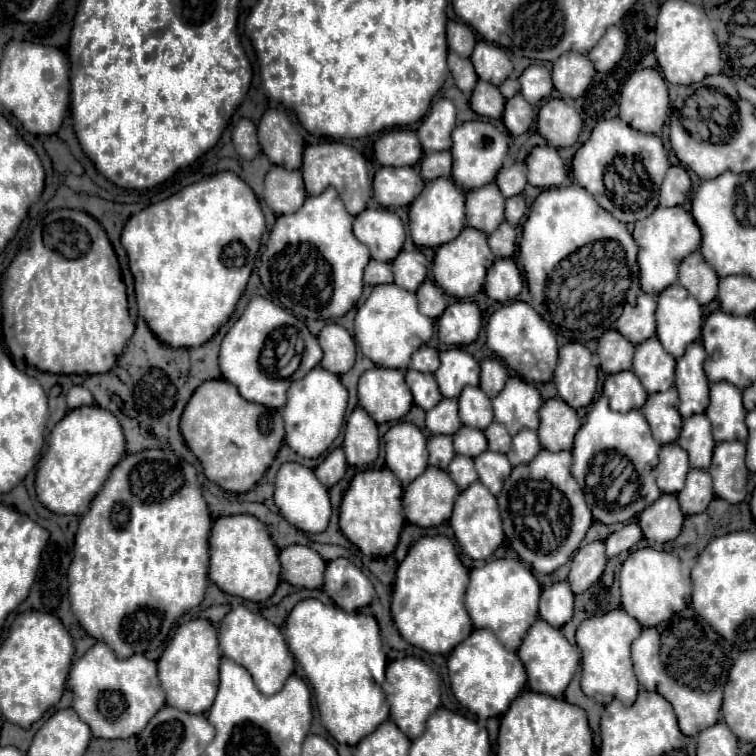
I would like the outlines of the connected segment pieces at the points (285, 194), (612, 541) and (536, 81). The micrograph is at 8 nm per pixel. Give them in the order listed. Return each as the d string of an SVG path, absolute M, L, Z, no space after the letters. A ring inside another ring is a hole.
M271 167L265 177L265 203L275 215L297 211L307 193L303 187L301 171L287 171L283 167Z
M627 523L625 527L621 527L619 531L611 533L605 539L605 547L607 547L607 557L615 557L627 549L631 549L639 539L643 537L641 527L637 523Z
M529 65L521 77L521 95L531 103L537 105L543 99L549 97L549 93L553 91L553 83L551 83L551 73L547 67L543 65Z

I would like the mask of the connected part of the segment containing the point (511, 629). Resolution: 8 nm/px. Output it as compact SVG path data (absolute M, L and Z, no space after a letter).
M497 559L471 571L471 581L465 593L465 607L475 627L493 631L505 649L517 651L525 631L537 619L539 595L541 587L537 579L519 559Z

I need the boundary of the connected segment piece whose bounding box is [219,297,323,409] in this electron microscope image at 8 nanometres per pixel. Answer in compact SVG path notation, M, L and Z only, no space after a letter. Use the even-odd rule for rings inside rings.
M253 297L249 301L249 305L245 307L243 315L233 323L233 327L227 331L223 343L221 343L221 351L219 351L219 367L221 367L221 373L223 377L233 383L241 397L249 399L251 403L259 403L259 405L265 405L269 409L279 409L285 405L285 393L289 389L291 383L259 383L259 373L263 373L261 365L259 365L259 353L265 345L265 339L277 329L277 327L283 327L283 325L289 325L289 327L295 327L299 331L299 335L303 337L305 341L305 349L303 349L303 355L301 355L301 365L297 367L297 371L291 375L293 379L301 379L307 371L311 371L319 361L321 361L321 347L317 343L317 339L307 331L307 327L295 319L291 313L287 313L285 309L273 305L269 299L263 299L263 297Z

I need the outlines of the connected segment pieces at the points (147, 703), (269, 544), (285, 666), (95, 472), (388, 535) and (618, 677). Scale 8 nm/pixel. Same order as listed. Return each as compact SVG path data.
M97 641L71 665L67 689L73 693L71 707L89 723L93 737L129 739L139 735L149 719L165 705L165 693L157 677L157 663L145 655L117 659L109 645Z
M227 515L213 523L209 537L209 579L225 593L247 601L267 601L279 585L279 549L275 547L267 527L253 515Z
M237 607L229 611L219 623L219 647L225 657L243 665L251 673L255 687L265 695L277 693L295 667L295 661L289 655L285 637L281 635L279 627L275 627L265 617L249 611L247 607Z
M97 405L69 411L51 431L49 445L37 463L37 499L53 513L83 515L95 493L101 489L109 471L125 455L125 437L113 413Z
M367 469L351 479L341 501L339 527L343 535L361 549L363 555L387 557L389 553L393 553L405 523L401 509L401 495L403 487L389 469Z
M613 609L605 615L585 619L577 629L577 647L581 651L581 689L587 697L593 697L597 703L611 703L613 699L631 705L637 697L637 679L631 665L631 643L641 633L637 619L627 615L623 609Z

